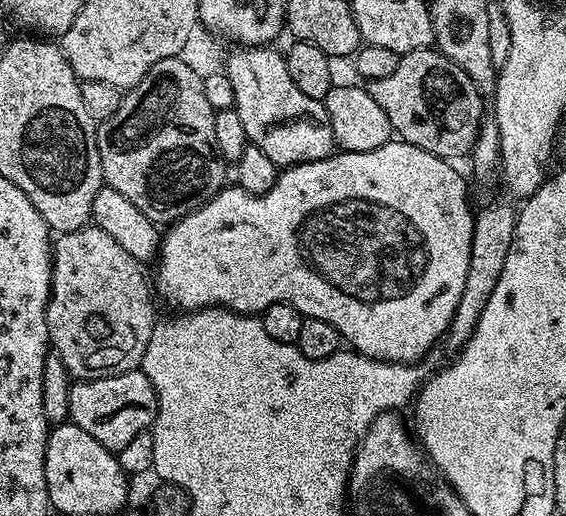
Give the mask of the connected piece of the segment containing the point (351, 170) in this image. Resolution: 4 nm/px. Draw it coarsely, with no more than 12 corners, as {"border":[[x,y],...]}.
{"border":[[401,140],[227,185],[161,235],[157,297],[277,302],[421,363],[476,214]]}

